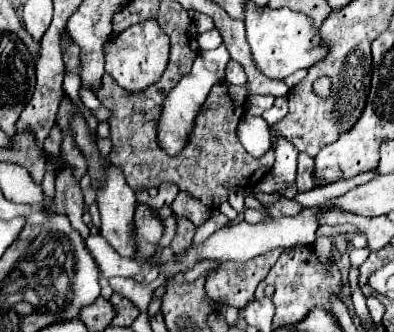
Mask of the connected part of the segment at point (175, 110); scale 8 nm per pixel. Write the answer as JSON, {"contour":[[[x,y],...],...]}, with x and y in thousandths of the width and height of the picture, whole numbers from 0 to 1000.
{"contour":[[[566,136],[541,154],[510,154],[485,214],[459,232],[459,244],[439,262],[439,274],[429,274],[424,298],[409,316],[409,340],[398,358],[398,425],[404,425],[404,443],[414,443],[424,467],[454,467],[470,449],[470,425],[480,425],[480,407],[495,377],[495,352],[505,346],[536,262],[571,238],[571,202],[581,178],[586,172]]]}

